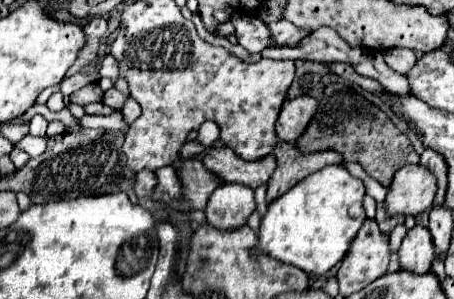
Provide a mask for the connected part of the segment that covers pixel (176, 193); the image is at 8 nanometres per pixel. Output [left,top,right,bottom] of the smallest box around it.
[157,167,181,199]

